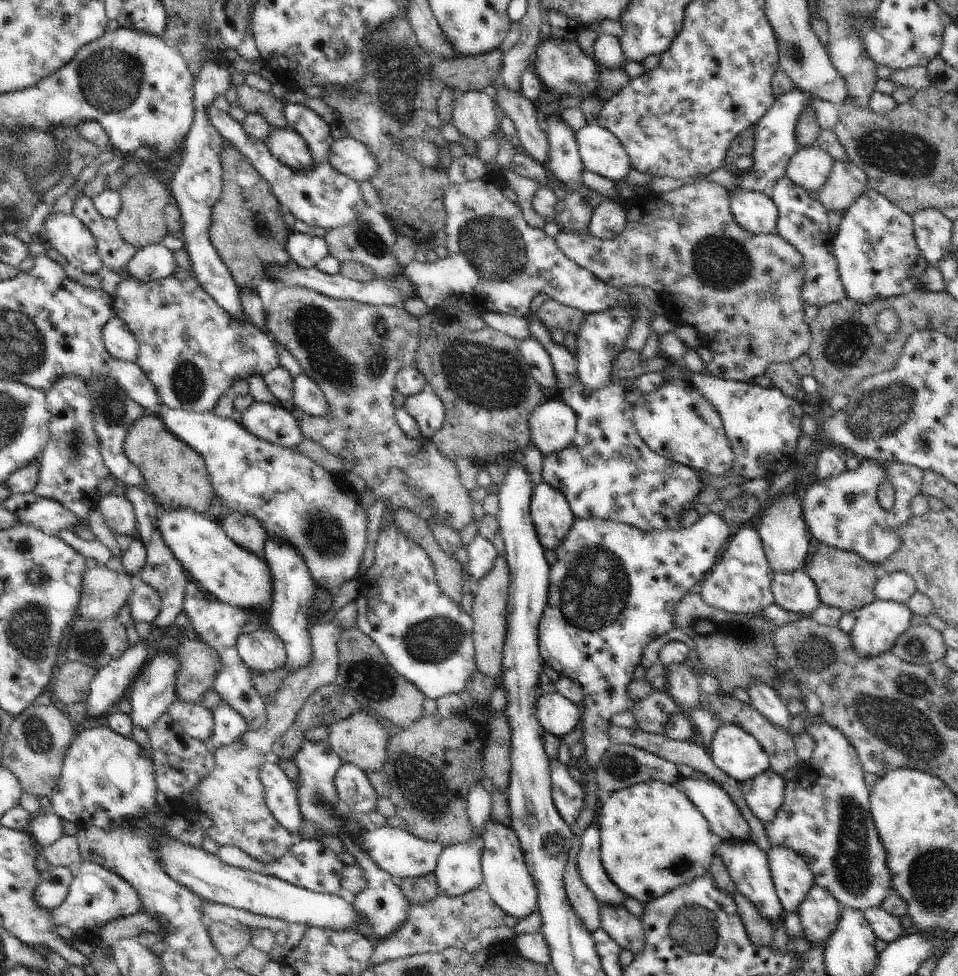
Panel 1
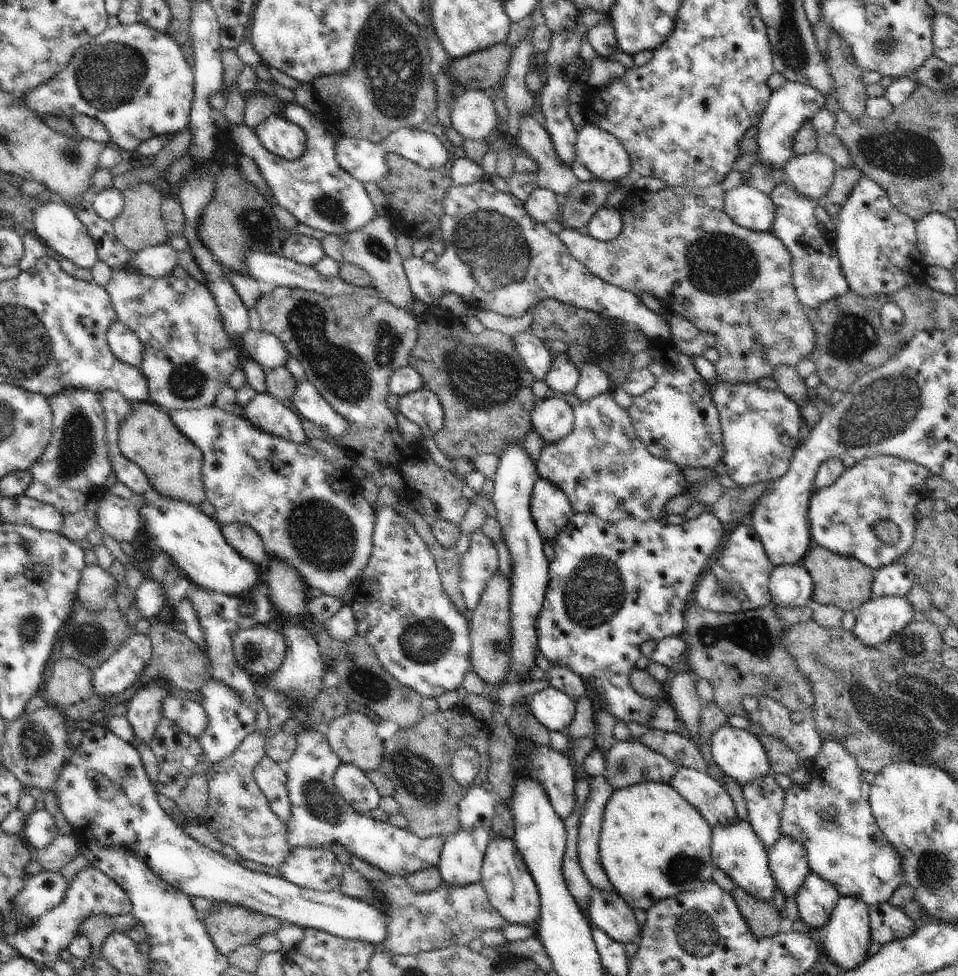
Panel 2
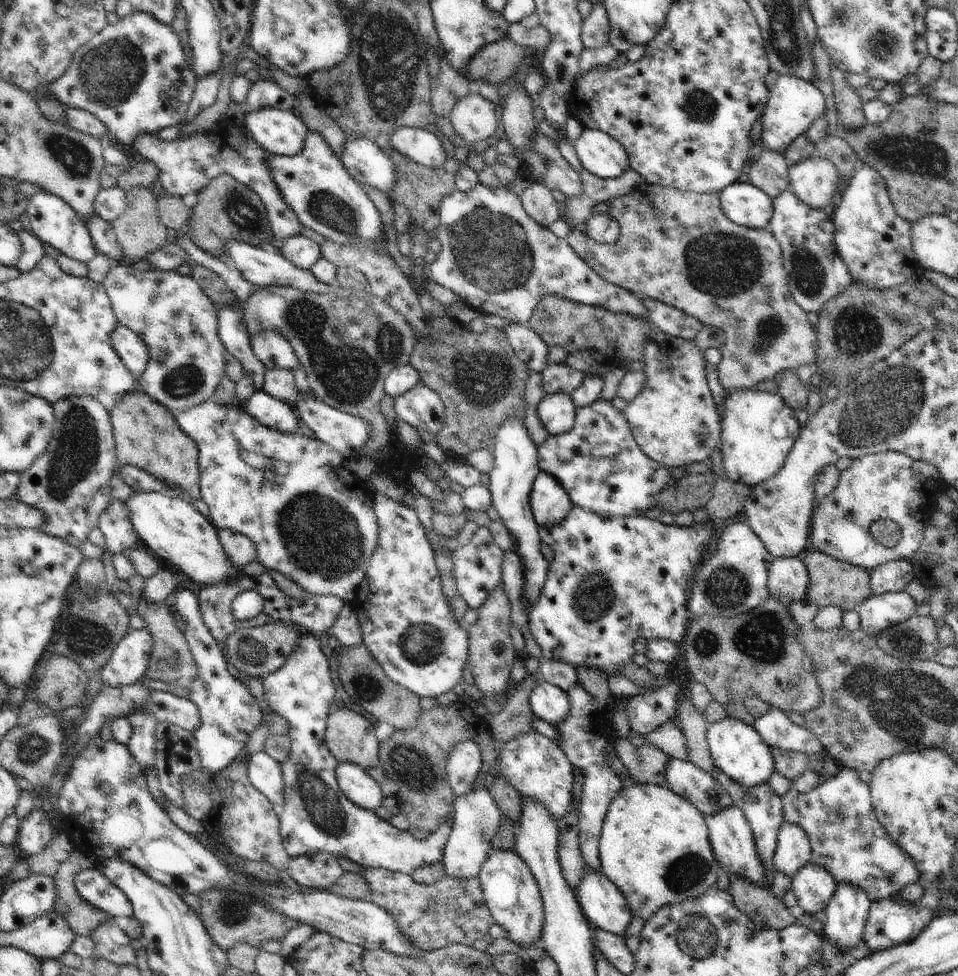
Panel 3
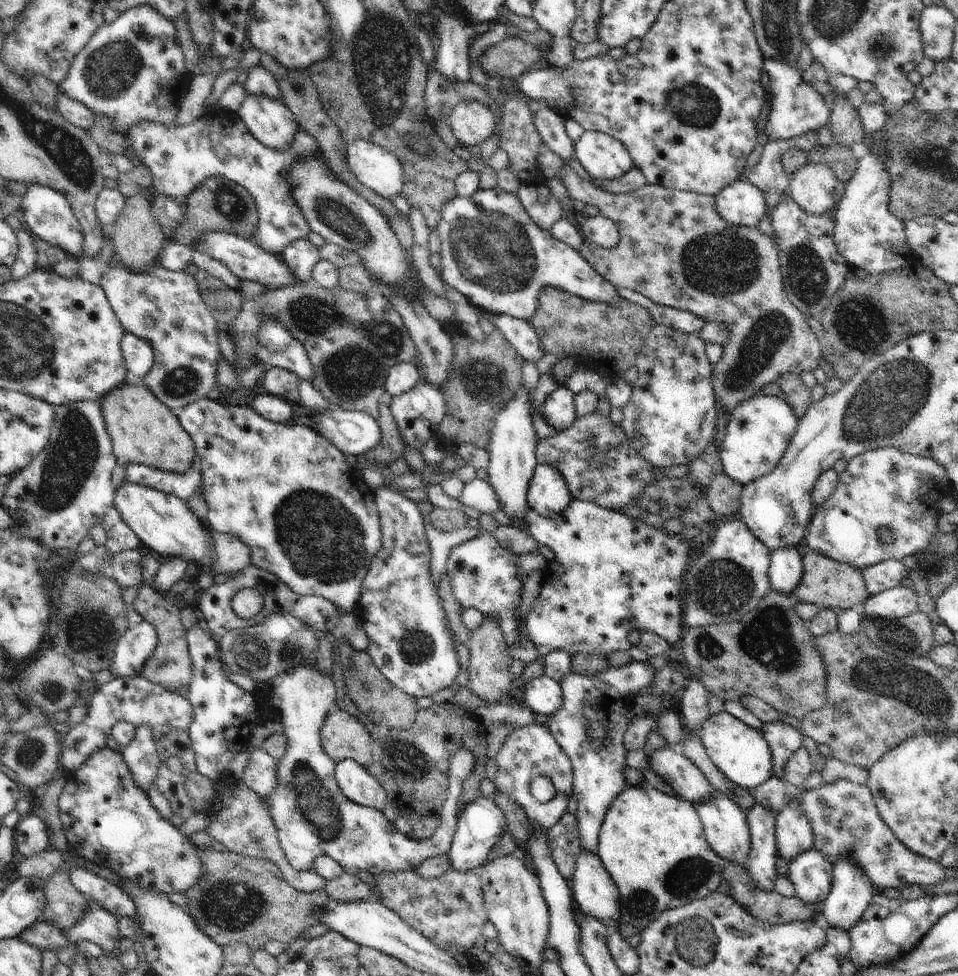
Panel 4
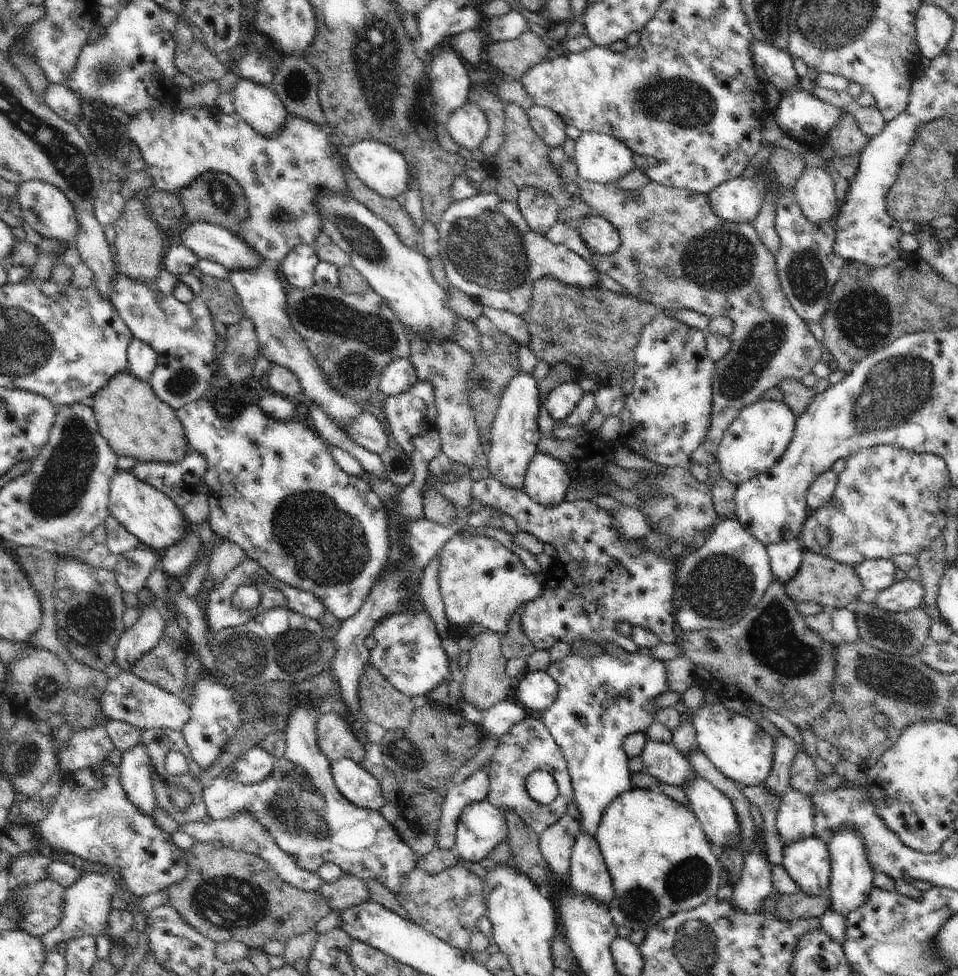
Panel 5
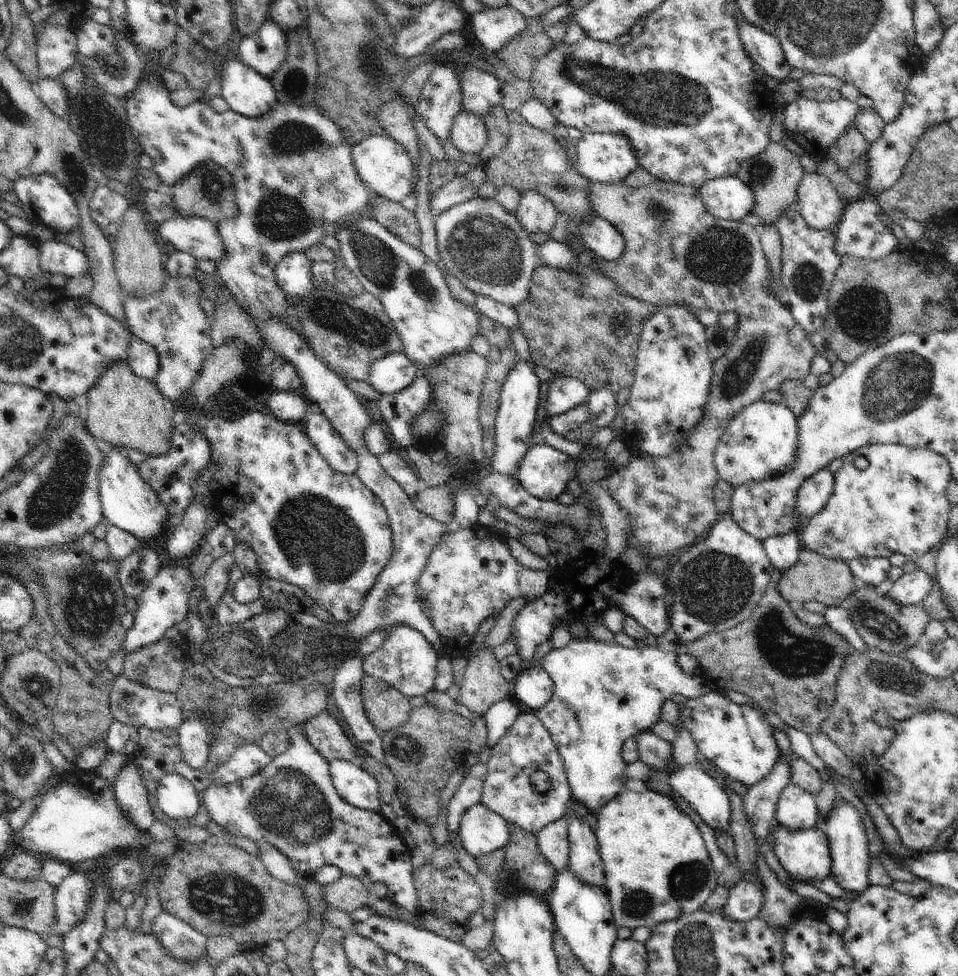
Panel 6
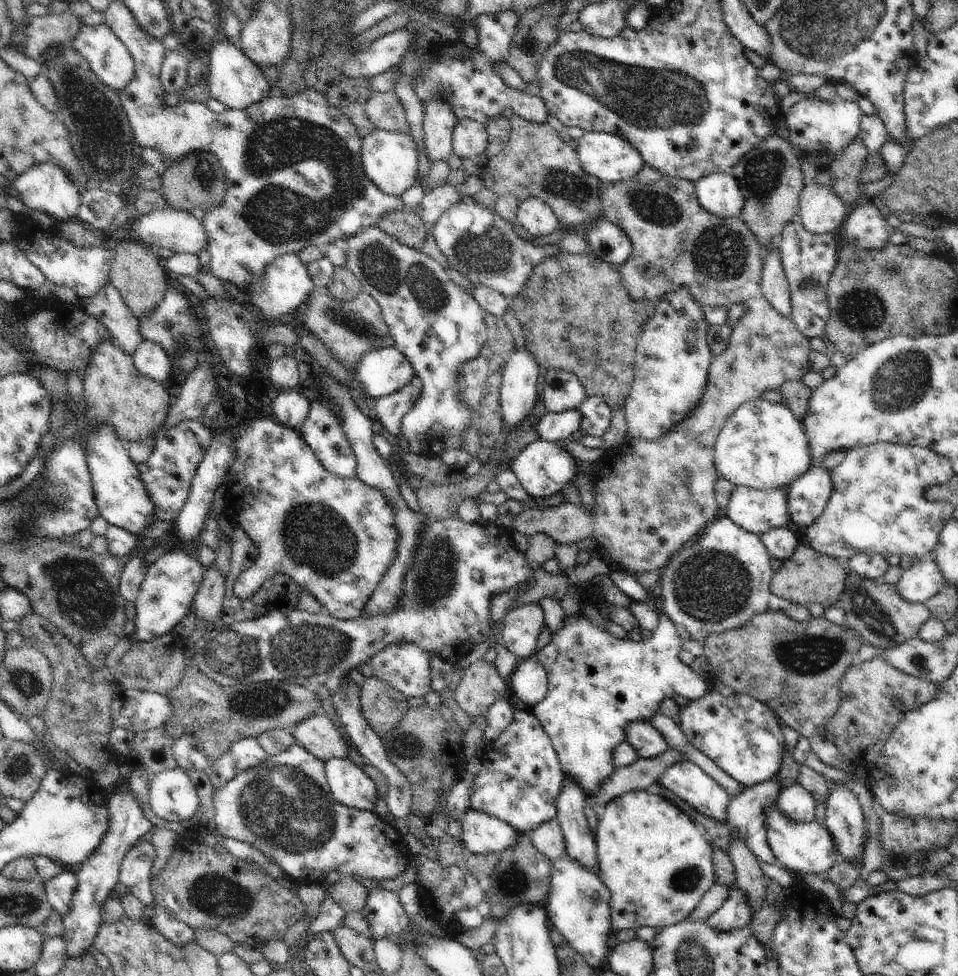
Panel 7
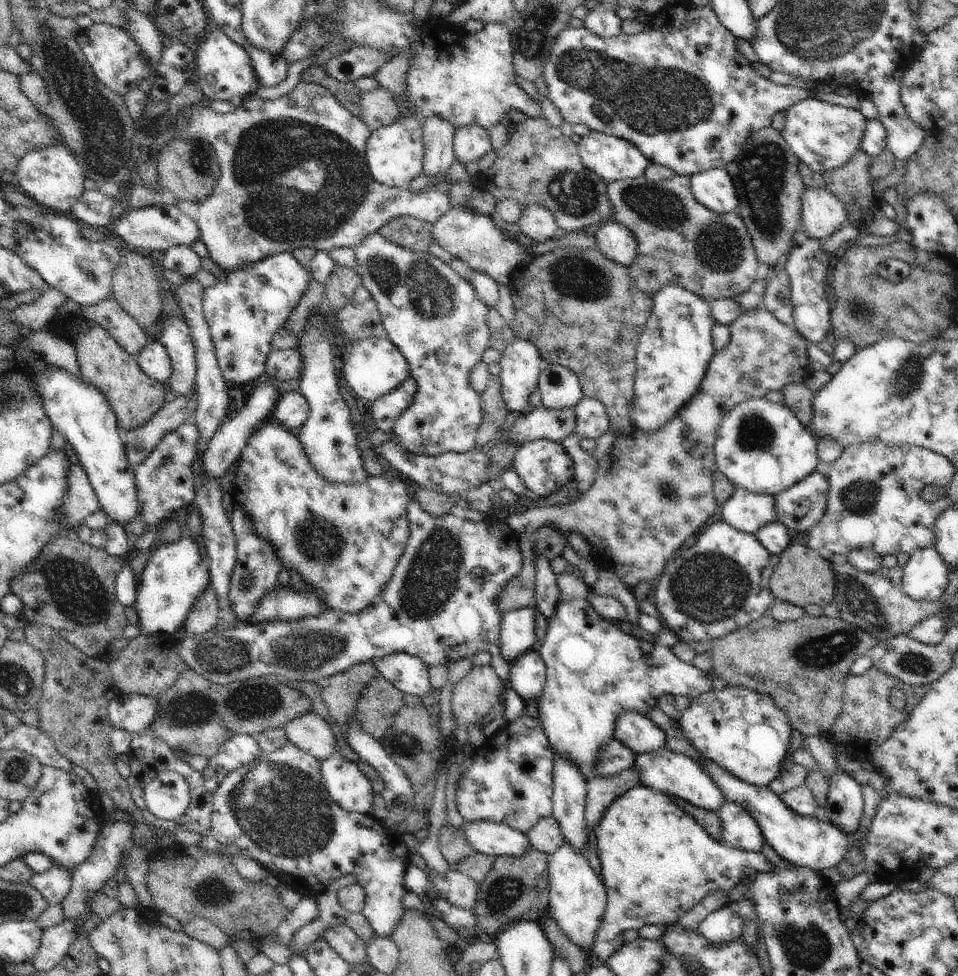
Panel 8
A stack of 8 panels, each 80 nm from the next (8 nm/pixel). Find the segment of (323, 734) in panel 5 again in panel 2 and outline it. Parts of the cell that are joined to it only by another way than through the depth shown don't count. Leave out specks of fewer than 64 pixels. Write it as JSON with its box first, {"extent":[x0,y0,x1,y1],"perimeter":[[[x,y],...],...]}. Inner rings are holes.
{"extent":[324,711,384,771],"perimeter":[[[350,711],[324,725],[332,750],[342,763],[352,763],[360,770],[376,771],[383,759],[384,741],[376,731],[379,724],[368,716]]]}

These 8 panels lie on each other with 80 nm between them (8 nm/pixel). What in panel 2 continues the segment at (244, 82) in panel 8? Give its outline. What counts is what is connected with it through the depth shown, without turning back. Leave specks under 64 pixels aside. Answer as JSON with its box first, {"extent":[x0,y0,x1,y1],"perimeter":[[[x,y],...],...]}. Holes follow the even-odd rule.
{"extent":[255,116,307,160],"perimeter":[[[270,116],[255,129],[261,143],[277,157],[298,160],[307,147],[304,131],[282,116]]]}

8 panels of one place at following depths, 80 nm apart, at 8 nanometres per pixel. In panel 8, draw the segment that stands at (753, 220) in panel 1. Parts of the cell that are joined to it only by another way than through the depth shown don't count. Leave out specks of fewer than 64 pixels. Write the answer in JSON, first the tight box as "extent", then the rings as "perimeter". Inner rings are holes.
{"extent":[689,169,740,214],"perimeter":[[[710,169],[689,179],[692,194],[702,206],[718,214],[738,212],[740,202],[736,186],[726,169]]]}

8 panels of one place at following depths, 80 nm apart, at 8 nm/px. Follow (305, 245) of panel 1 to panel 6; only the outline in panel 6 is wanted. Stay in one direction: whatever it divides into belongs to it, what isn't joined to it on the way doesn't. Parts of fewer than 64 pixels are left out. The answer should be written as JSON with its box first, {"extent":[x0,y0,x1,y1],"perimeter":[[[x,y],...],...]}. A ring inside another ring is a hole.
{"extent":[274,252,314,306],"perimeter":[[[302,252],[286,254],[274,268],[276,286],[292,306],[300,298],[310,295],[314,290],[311,267],[313,262]]]}

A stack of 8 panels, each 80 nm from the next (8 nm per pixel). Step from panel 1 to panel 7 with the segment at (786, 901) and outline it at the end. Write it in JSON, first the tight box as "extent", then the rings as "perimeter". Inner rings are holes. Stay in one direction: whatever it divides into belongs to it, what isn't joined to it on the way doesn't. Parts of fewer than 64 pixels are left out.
{"extent":[775,784,815,823],"perimeter":[[[800,784],[784,787],[775,803],[780,814],[793,822],[810,823],[815,819],[815,799]]]}

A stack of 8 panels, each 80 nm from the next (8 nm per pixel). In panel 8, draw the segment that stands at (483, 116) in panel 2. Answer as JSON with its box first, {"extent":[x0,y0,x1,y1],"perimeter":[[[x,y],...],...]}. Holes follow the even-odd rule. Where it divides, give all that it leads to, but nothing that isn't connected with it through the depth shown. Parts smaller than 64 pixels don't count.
{"extent":[453,125,491,165],"perimeter":[[[478,125],[455,129],[453,149],[456,159],[463,165],[466,162],[477,162],[491,150],[491,138],[488,130]]]}

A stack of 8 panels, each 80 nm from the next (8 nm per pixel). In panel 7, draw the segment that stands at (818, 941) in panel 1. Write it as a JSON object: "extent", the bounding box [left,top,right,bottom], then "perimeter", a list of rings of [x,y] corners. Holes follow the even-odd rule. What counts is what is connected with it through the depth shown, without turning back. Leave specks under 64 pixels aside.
{"extent":[767,806,837,877],"perimeter":[[[776,806],[767,809],[767,842],[776,856],[777,864],[788,871],[800,874],[815,874],[825,877],[837,858],[837,851],[829,831],[822,822],[793,822],[785,818]]]}

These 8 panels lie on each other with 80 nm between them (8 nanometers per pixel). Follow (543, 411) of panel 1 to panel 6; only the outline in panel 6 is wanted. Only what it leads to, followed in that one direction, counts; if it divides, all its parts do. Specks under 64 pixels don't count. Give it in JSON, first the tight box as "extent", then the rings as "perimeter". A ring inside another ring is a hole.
{"extent":[548,376,590,416],"perimeter":[[[552,376],[548,389],[548,416],[560,416],[587,401],[590,390],[575,377]]]}

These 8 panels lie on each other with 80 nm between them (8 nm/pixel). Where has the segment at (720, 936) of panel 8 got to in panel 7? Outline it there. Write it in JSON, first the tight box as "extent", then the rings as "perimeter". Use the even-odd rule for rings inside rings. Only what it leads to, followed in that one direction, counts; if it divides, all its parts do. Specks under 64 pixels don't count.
{"extent":[706,887,753,931],"perimeter":[[[739,887],[730,888],[729,898],[706,922],[718,931],[732,931],[751,925],[753,909],[749,896]]]}

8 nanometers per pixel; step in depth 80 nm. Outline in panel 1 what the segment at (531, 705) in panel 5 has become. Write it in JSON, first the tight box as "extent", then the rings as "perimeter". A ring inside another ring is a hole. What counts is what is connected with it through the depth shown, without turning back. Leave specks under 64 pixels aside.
{"extent":[537,693,579,738],"perimeter":[[[545,693],[538,697],[537,717],[546,733],[563,738],[579,725],[579,706],[560,693]]]}

